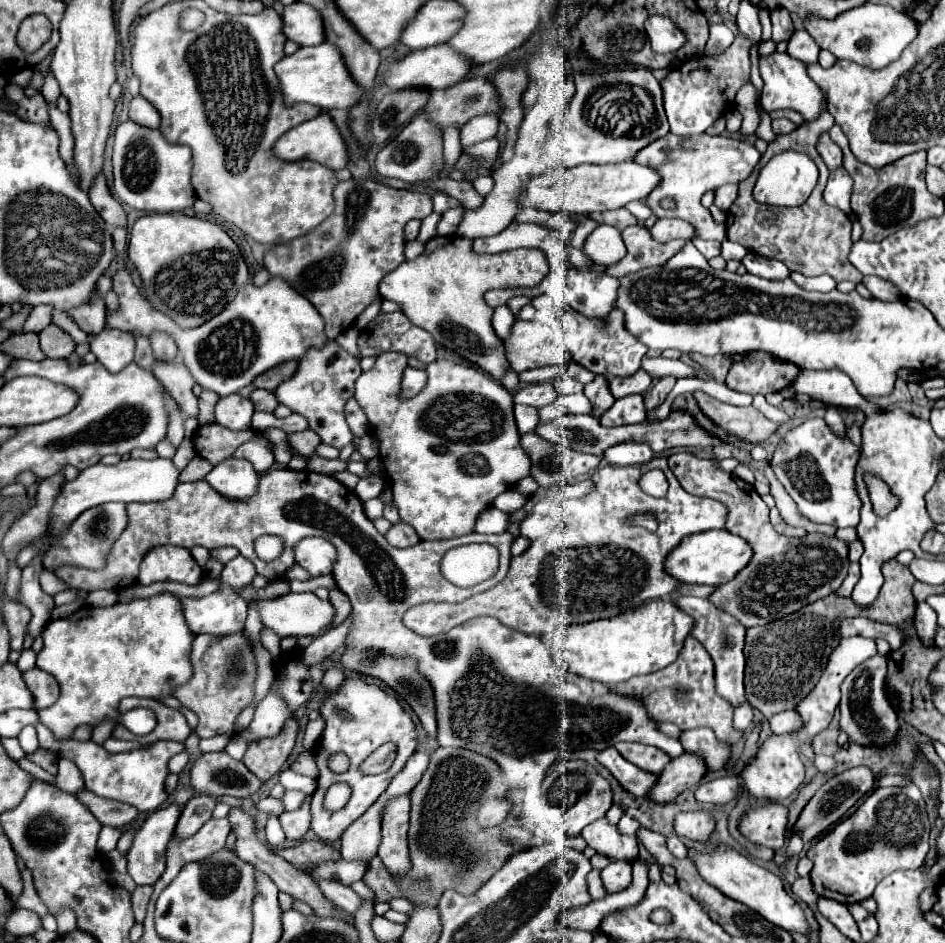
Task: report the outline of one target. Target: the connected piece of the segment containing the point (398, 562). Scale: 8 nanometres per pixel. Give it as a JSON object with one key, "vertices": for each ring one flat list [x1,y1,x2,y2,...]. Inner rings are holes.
{"vertices":[[271,469,267,471,257,487,257,495,247,501,227,501,223,497,217,497,217,493,209,487,207,481,195,481,195,483,179,483,173,499,165,503,129,503,129,527,125,533,113,543,107,563,103,569,85,569,85,567,73,567,73,565,61,565,55,569,57,577,69,585,69,589,75,591,97,591,97,589,125,589,137,583,139,575,139,563,151,551,159,545,175,545,191,549,195,545,211,549,219,549,223,545,233,545,239,549,243,557,247,557,255,567,257,573,263,575,269,583,283,579,285,571,295,563,293,559,293,543,297,543,297,537,309,537,317,535,327,541,331,541,337,549,337,561,333,569,333,577,337,587,349,595,353,605,353,629,347,637,347,645,355,647,373,647,383,653,393,655,407,655,415,657,419,663,419,671,423,677,427,677,435,689,435,703,437,703,437,741,439,745,447,747,467,747,477,753,489,755,493,761,497,761,507,777,507,783,517,789,527,787,539,787,539,783,545,777,545,771,557,761,557,757,565,751,575,749,597,749,603,751,605,747,613,747,619,741,637,741,645,745,659,747,671,757,677,757,683,753,683,745,677,737,669,737,661,733,659,723,649,717,643,701,629,695,615,693,607,683,591,681,581,675,575,675,569,671,569,667,563,661,557,661,553,657,553,649,547,641,535,635,519,633,503,623,499,623,493,617,479,617,471,619,469,623,453,627,447,635,435,635,435,637,423,637,415,631,407,629,403,625,403,613,423,601,457,601,457,599,469,599,475,593,481,593,493,585,497,585,509,569,511,561,511,533,499,533,499,535,481,535,471,533,465,537,455,537,447,541,419,541,413,547,397,549,387,543,387,539,375,529,373,521,369,521,363,513,363,505,359,497,343,487,335,477,321,475,313,471,291,471,291,469],[261,535,277,535,283,539,283,553,273,561,261,561,255,553,255,539],[469,543,491,543,499,549,499,571,469,589,457,587,449,583,439,569,441,557,459,545]]}

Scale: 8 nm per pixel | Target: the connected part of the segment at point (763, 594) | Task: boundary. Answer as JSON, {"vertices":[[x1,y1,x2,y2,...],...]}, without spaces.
{"vertices":[[679,451,669,457,669,467,687,493,713,497,725,503,729,507,725,529,745,537,753,547,755,555,749,567,745,567,745,571,741,571,733,581,717,587,715,593,709,597,711,603,741,619,745,627,759,627,777,621,813,603,815,599,827,597,841,587,849,567,845,541,821,533,809,533,801,541,779,535,769,521,769,507,757,495,753,485,741,481,733,473,717,471,715,459,699,459,693,453]]}

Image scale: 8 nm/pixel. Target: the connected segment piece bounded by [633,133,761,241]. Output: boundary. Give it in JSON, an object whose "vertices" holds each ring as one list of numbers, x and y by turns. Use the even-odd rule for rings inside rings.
{"vertices":[[705,133,693,135,687,139,681,139,677,135,665,135,665,139,653,141,649,147,641,149,637,157,633,157,637,163,653,163,653,167,661,167,665,171,665,183,661,183,661,191,653,191,649,195,647,205,655,211,657,217,681,217,697,227,697,237,701,239,715,239,725,241,725,225,715,225,711,213,701,205,703,193,717,189,725,183,739,183,751,175,755,165,761,159,761,153,755,149,755,145,749,139,735,139,735,137,709,137],[673,197,675,209,663,209,661,199]]}

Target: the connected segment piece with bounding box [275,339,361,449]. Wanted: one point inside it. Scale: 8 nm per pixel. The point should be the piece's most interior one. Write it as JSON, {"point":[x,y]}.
{"point":[324,381]}

